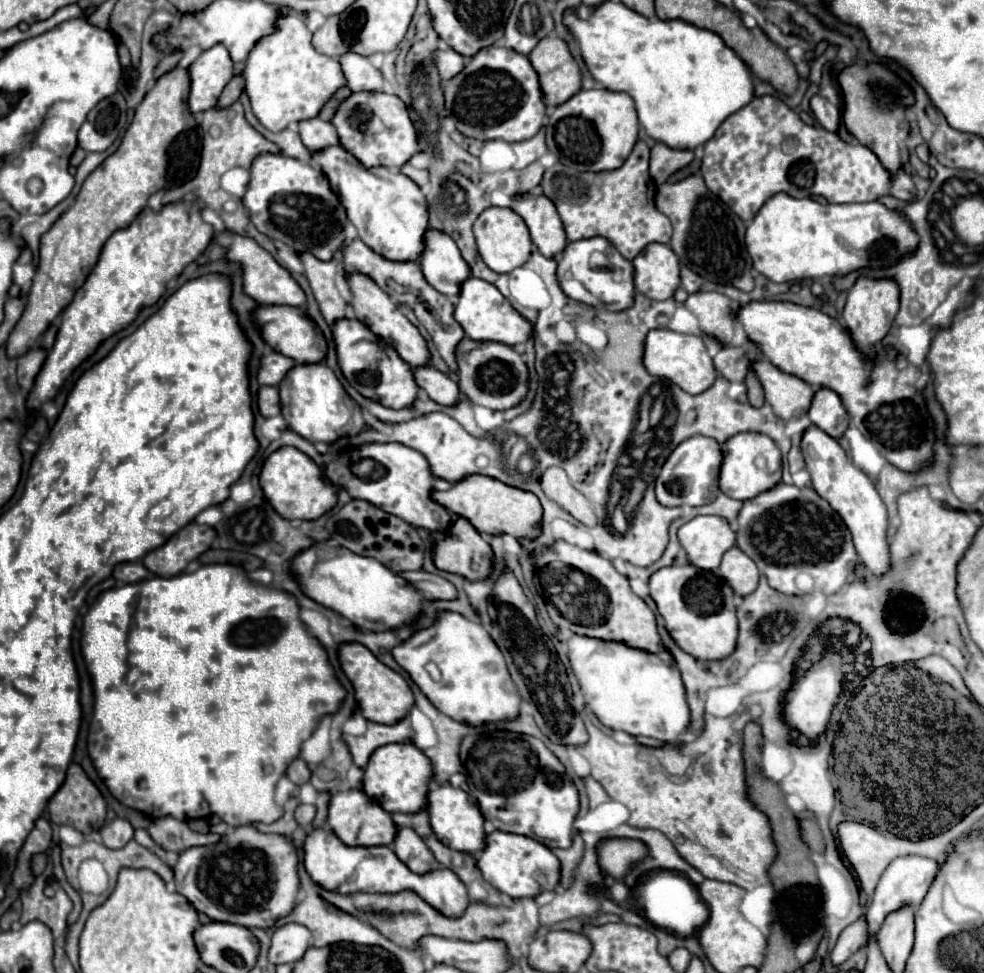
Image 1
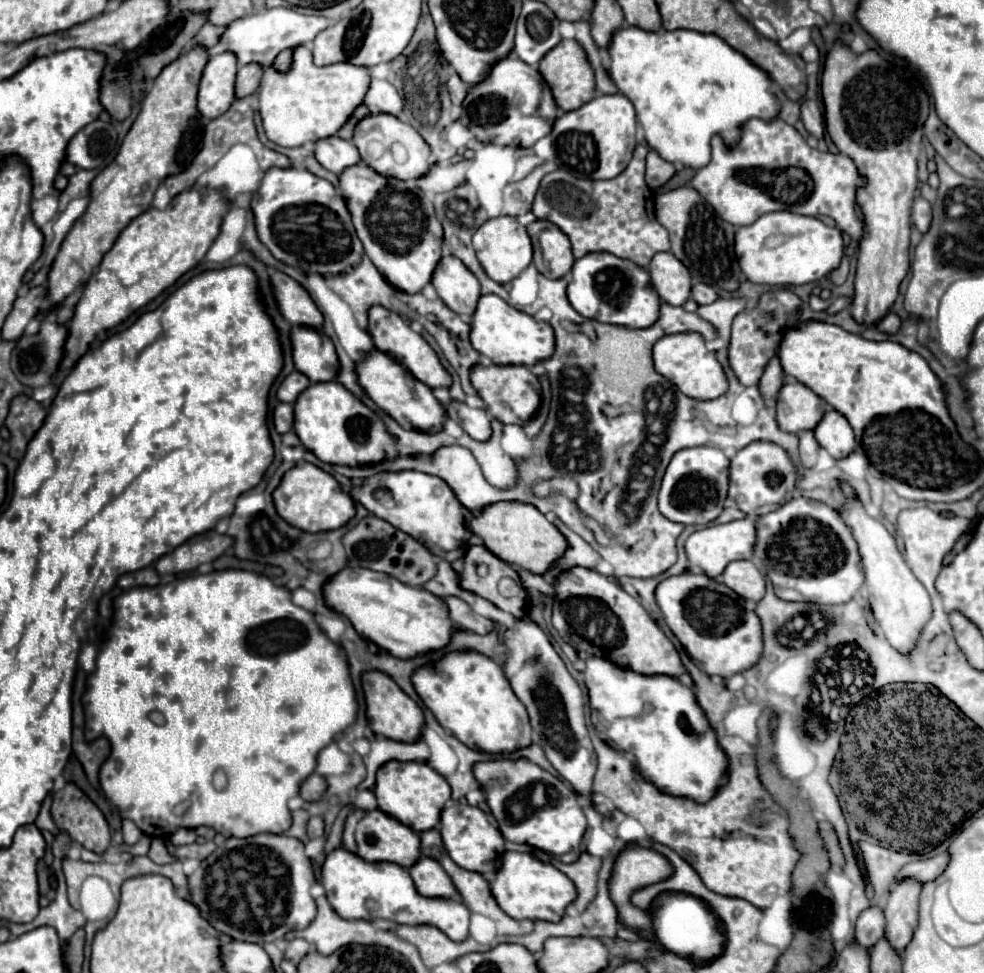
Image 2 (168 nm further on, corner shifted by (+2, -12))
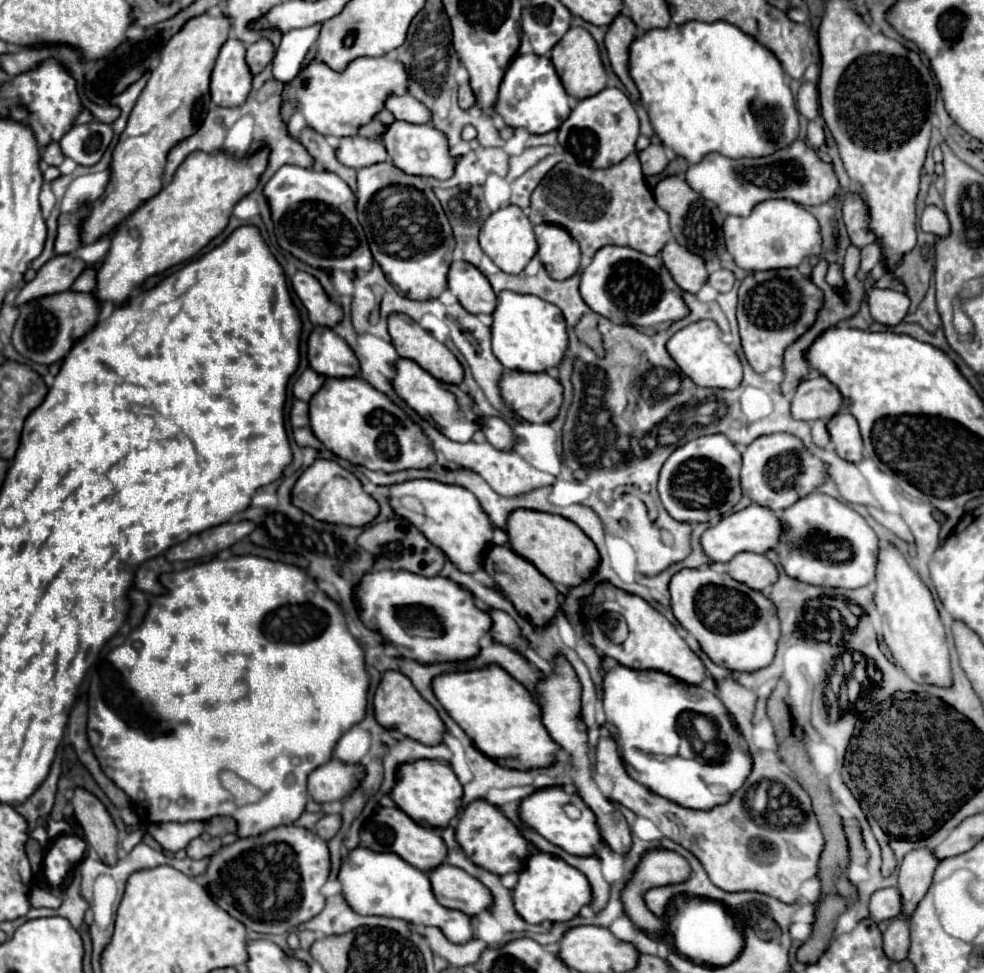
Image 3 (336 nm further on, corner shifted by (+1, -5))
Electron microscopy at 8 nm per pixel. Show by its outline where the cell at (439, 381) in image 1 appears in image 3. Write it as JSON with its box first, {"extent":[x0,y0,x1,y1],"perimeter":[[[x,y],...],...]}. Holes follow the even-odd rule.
{"extent":[481,417,517,449],"perimeter":[[[491,417],[491,419],[481,419],[481,423],[485,425],[485,427],[481,427],[481,431],[493,447],[497,447],[497,449],[513,449],[515,447],[515,443],[517,443],[515,431],[511,425],[505,423],[505,419]]]}

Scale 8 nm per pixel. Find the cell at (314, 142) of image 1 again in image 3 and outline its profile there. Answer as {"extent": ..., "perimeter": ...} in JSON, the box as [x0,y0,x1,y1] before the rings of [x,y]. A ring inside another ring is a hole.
{"extent":[337,135,387,169],"perimeter":[[[361,135],[343,137],[337,147],[337,159],[353,169],[363,169],[367,165],[375,165],[379,161],[387,161],[387,149],[381,141],[365,139]]]}

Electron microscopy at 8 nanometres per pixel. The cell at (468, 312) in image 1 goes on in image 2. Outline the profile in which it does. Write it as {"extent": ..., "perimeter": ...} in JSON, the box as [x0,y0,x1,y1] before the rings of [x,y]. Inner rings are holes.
{"extent":[470,294,554,366],"perimeter":[[[494,294],[480,296],[470,322],[470,342],[476,352],[480,352],[490,362],[500,366],[506,364],[532,366],[540,360],[550,358],[554,352],[554,332],[548,322],[534,320],[532,316],[512,308],[510,304],[506,304],[502,298]]]}

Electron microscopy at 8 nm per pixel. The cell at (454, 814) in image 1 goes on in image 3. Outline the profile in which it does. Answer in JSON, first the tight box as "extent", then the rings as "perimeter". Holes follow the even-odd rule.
{"extent":[457,799,529,875],"perimeter":[[[477,799],[465,807],[463,817],[457,821],[457,841],[475,865],[479,865],[495,875],[505,875],[505,873],[513,873],[513,871],[519,873],[529,857],[529,841],[501,813],[501,809],[493,807],[485,799]]]}

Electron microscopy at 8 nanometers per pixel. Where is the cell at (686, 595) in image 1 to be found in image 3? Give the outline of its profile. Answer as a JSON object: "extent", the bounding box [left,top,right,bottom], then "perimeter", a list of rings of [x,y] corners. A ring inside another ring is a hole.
{"extent":[669,569,781,673],"perimeter":[[[683,569],[673,575],[669,591],[677,621],[699,641],[701,649],[709,655],[713,663],[727,667],[731,671],[751,673],[767,667],[773,661],[781,629],[779,619],[775,617],[775,605],[771,605],[771,599],[767,599],[761,591],[755,591],[731,579],[727,573],[717,573],[713,569]]]}

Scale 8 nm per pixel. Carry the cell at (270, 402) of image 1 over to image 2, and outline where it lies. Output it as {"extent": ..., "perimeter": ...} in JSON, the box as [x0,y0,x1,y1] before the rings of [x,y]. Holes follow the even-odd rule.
{"extent":[272,402,294,434],"perimeter":[[[278,402],[274,412],[272,412],[272,418],[274,418],[274,428],[276,428],[278,434],[286,434],[286,432],[292,430],[294,416],[292,416],[292,406],[290,404]]]}

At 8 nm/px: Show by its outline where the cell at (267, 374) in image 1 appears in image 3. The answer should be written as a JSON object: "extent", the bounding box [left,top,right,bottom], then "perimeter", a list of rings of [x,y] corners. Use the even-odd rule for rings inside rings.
{"extent":[293,369,325,401],"perimeter":[[[305,369],[303,375],[301,375],[301,377],[295,381],[295,385],[293,385],[293,395],[295,395],[297,399],[301,399],[301,401],[309,401],[309,399],[321,389],[323,381],[325,381],[323,375],[315,373],[313,369]]]}

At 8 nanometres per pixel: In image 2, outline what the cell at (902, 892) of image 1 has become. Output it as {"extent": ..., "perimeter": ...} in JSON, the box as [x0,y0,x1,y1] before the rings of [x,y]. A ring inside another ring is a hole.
{"extent":[898,854,948,882],"perimeter":[[[938,854],[934,858],[928,858],[928,860],[922,860],[922,862],[910,862],[902,868],[902,872],[898,874],[898,880],[910,876],[912,880],[918,880],[918,882],[930,882],[930,880],[936,880],[944,868],[948,864],[948,854]]]}

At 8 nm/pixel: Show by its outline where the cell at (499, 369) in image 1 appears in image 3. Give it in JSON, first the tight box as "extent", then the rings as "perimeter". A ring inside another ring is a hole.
{"extent":[499,371,563,423],"perimeter":[[[513,371],[499,383],[505,403],[529,423],[549,423],[563,403],[563,385],[547,373]]]}

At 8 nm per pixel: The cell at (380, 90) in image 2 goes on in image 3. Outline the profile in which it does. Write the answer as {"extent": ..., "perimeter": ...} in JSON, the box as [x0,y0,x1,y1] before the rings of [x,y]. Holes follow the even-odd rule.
{"extent":[387,95,431,123],"perimeter":[[[391,95],[387,99],[387,109],[395,115],[395,119],[407,121],[407,123],[429,123],[431,121],[431,111],[417,101],[413,95]]]}

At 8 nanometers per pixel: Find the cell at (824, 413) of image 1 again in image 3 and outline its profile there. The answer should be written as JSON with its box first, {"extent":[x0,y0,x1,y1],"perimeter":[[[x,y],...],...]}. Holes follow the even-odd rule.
{"extent":[827,411,863,463],"perimeter":[[[843,411],[835,415],[833,419],[829,419],[827,427],[829,427],[831,441],[835,443],[837,455],[849,463],[859,463],[863,459],[861,455],[863,441],[861,441],[861,433],[859,433],[859,425],[855,417]]]}

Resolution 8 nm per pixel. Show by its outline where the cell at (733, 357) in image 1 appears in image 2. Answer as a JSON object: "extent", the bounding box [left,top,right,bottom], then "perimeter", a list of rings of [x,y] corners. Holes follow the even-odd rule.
{"extent":[728,290,802,386],"perimeter":[[[772,290],[760,298],[756,308],[746,310],[744,314],[740,314],[734,320],[732,338],[730,338],[730,346],[728,346],[728,364],[742,386],[758,384],[766,362],[778,352],[780,332],[798,322],[800,304],[802,304],[800,298],[790,290]]]}

